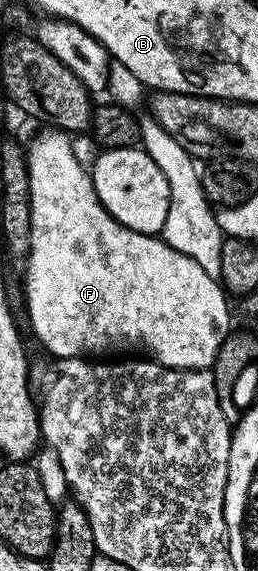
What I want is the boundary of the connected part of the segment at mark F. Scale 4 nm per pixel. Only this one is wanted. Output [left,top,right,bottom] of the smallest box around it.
[24,130,231,370]

